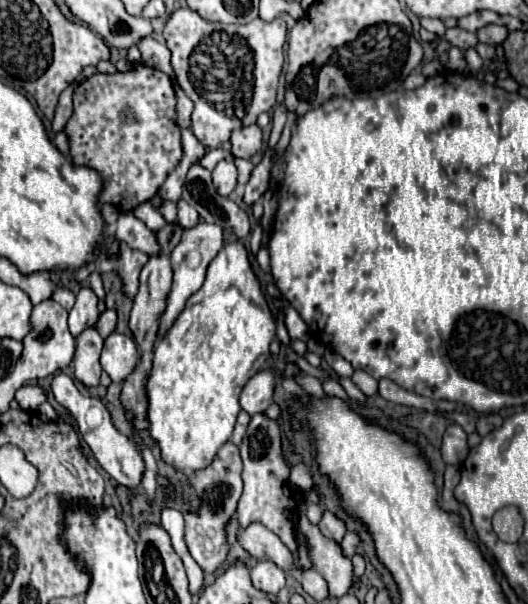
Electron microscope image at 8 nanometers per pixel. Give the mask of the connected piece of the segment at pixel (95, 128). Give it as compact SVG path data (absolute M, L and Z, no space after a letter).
M138 64L132 72L96 74L78 84L74 114L64 132L70 140L72 162L102 174L104 192L100 202L114 204L120 212L128 212L156 196L182 158L172 80L144 64Z

